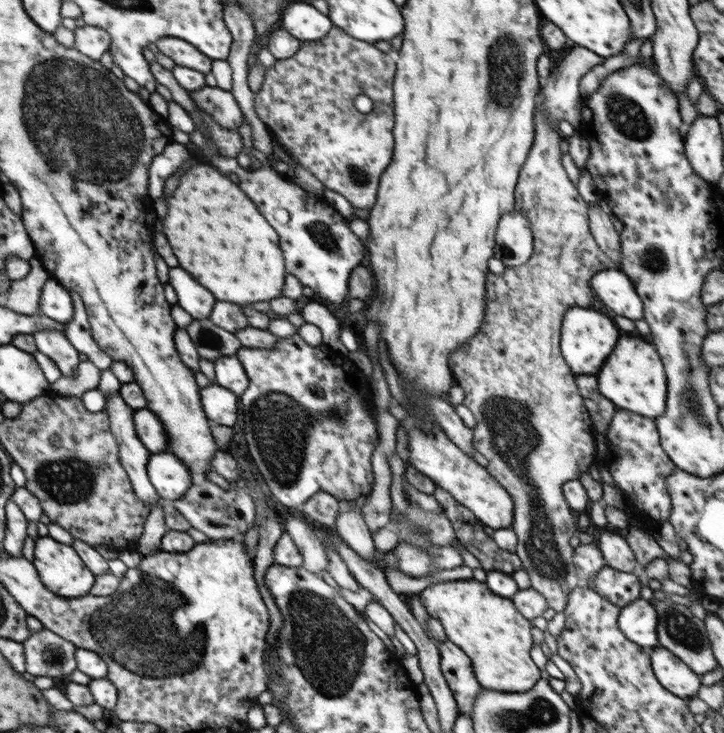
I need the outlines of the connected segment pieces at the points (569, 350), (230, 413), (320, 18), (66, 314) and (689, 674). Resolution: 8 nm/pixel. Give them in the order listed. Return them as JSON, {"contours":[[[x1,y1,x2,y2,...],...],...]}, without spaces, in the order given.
{"contours":[[[574,306,564,314,564,322,562,322,562,356,571,368,571,371,578,374,598,374,598,370,602,368,604,360,610,356,610,352,614,350,616,342,620,338,618,328,614,326,614,322,594,310,586,310,586,308]],[[212,385,202,388,204,413,207,419,220,426,232,427,238,420,238,395,227,388]],[[289,4,282,16,282,28,299,41,317,41,328,34,332,22,311,4]],[[50,278,44,284,40,295,39,312,40,315,48,316,63,325,71,322,75,316,71,293,59,280]],[[656,647,649,651,651,668,659,684,664,686,672,695,688,700,697,693,702,686,702,678,680,661,666,648]]]}

